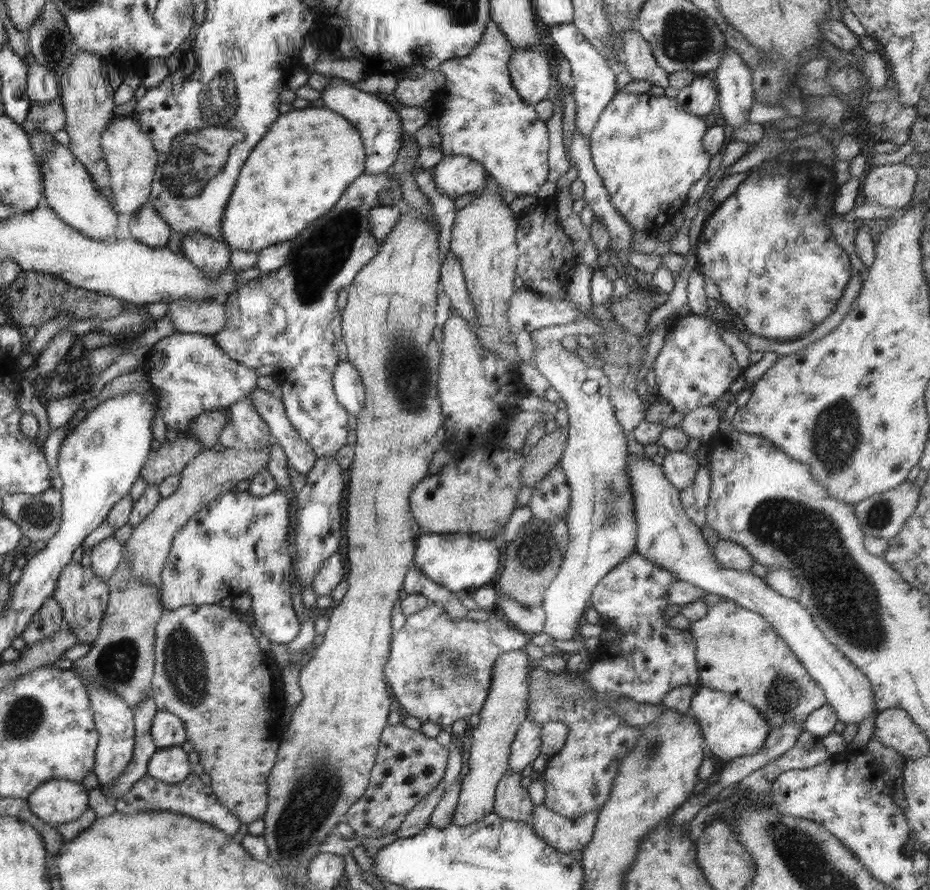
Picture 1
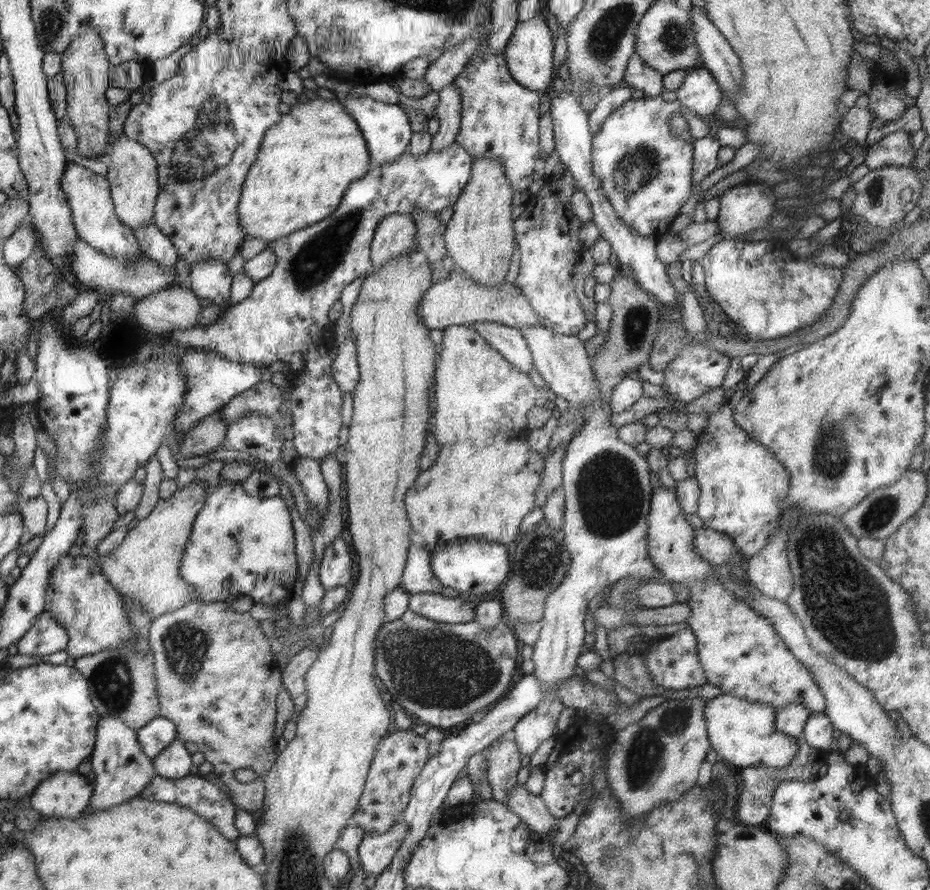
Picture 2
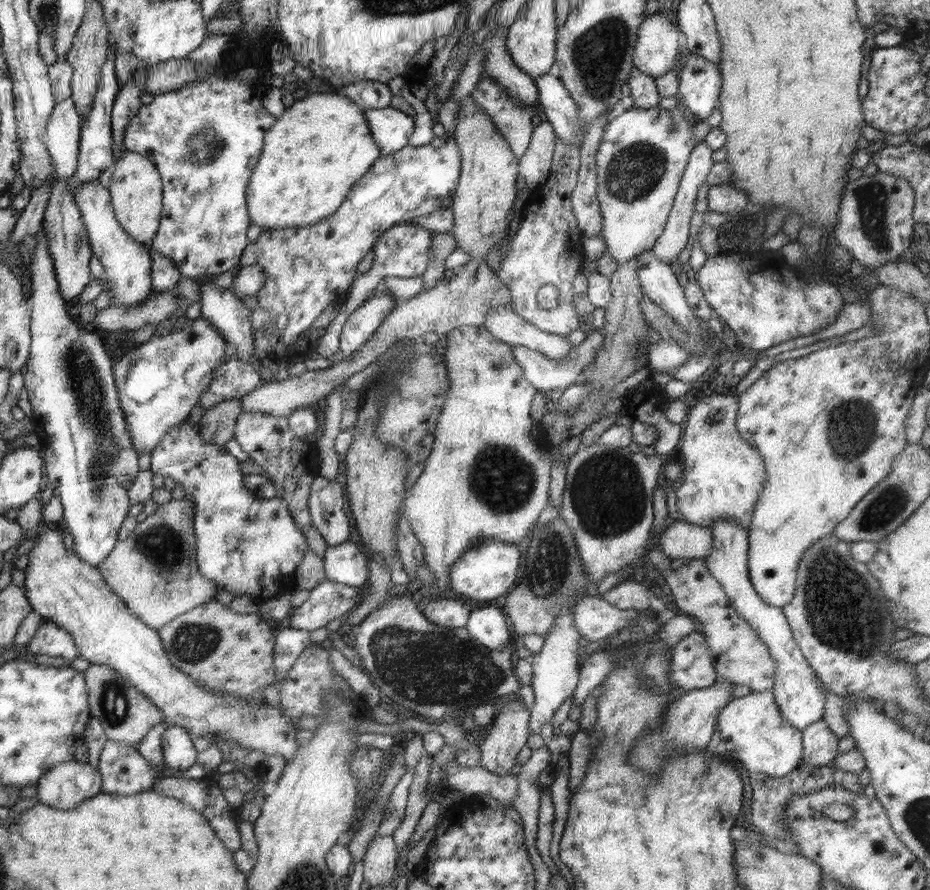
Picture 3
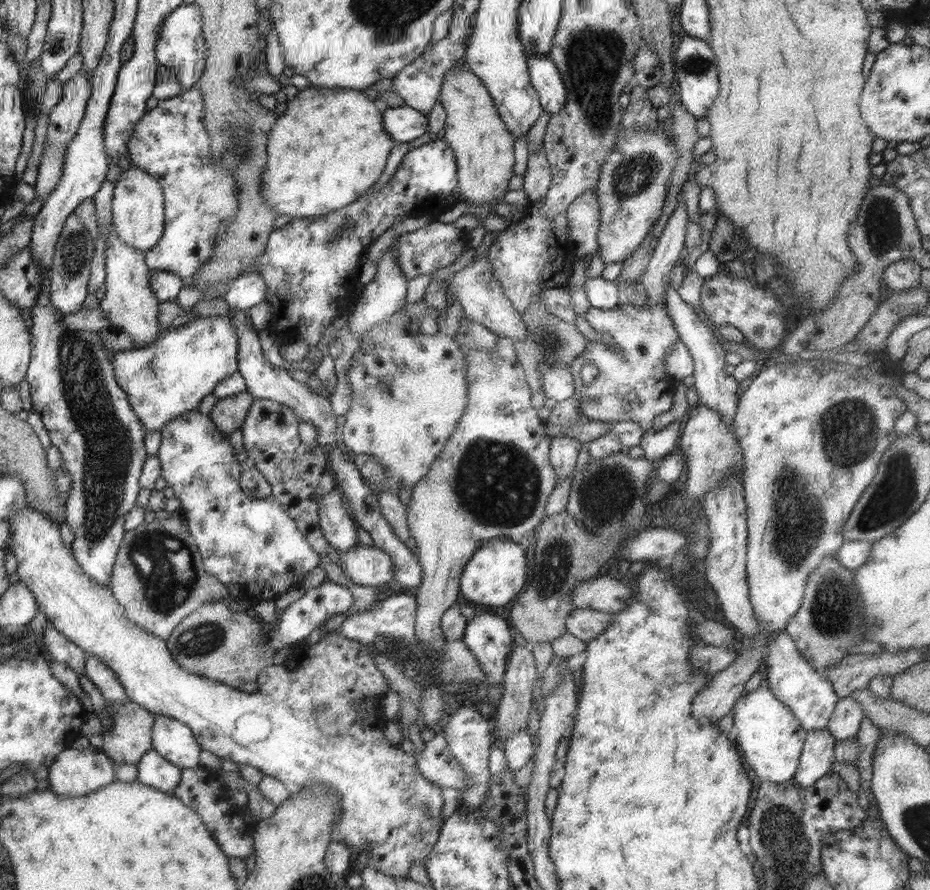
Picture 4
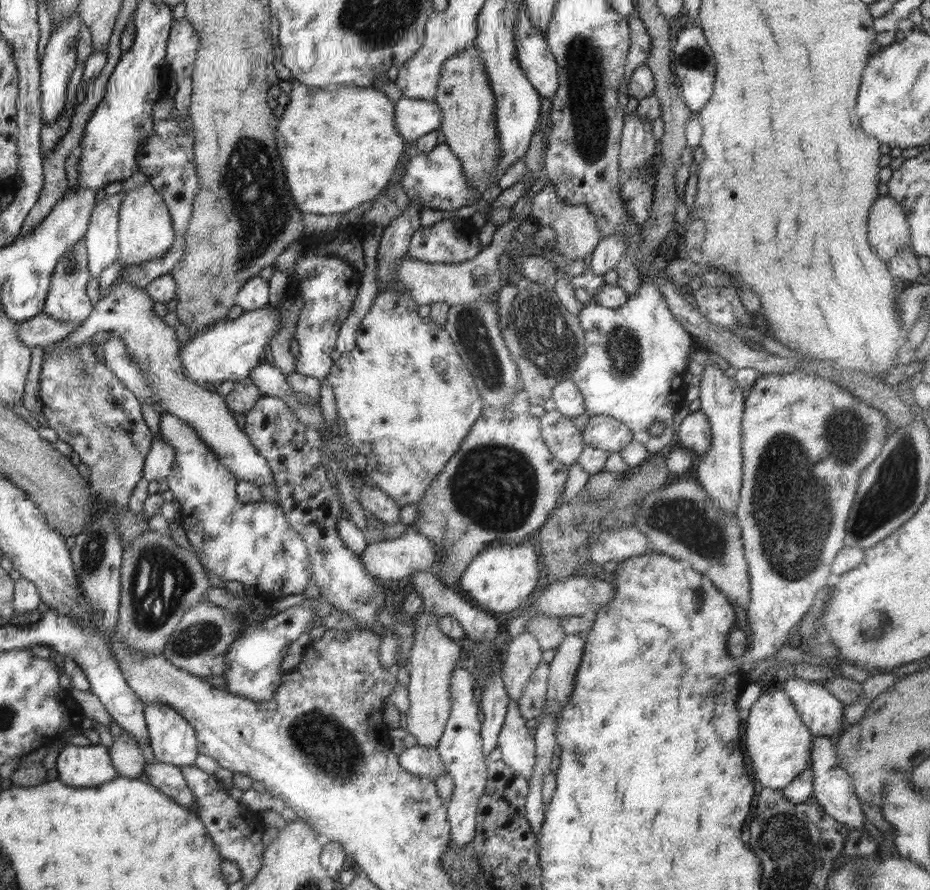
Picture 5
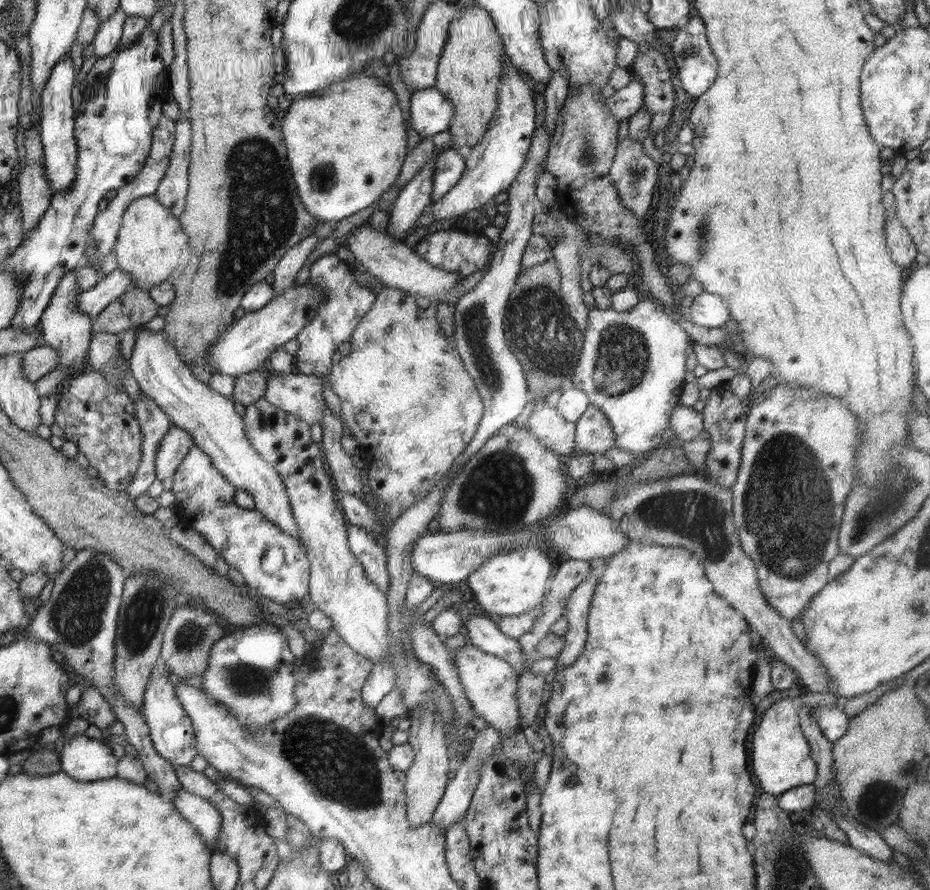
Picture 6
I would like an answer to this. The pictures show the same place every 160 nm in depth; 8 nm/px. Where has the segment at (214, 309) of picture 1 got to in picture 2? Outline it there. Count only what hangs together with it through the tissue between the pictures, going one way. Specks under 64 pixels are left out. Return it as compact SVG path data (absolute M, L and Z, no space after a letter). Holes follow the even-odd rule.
M171 286L136 300L134 320L148 333L172 332L197 327L203 307L200 297L185 286Z

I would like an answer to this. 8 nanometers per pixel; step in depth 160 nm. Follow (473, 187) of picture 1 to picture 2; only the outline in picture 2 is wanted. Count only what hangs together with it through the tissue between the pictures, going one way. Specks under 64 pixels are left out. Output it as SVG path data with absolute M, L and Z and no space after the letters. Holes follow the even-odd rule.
M454 142L448 148L442 148L440 152L430 150L425 154L415 155L408 150L388 164L372 164L362 178L349 184L345 197L328 218L303 228L302 231L266 243L266 247L276 254L277 263L270 276L253 284L249 297L235 305L230 304L214 324L199 324L194 328L173 330L170 340L184 347L217 352L232 362L252 364L262 370L277 360L287 364L289 371L286 375L292 386L288 406L294 421L292 442L300 458L327 459L336 452L339 446L338 434L343 427L341 416L343 392L332 378L333 360L328 353L328 348L334 342L330 332L332 323L329 317L330 307L340 300L342 289L347 284L373 269L370 249L375 228L380 220L394 213L411 214L416 207L439 213L453 205L472 176L472 163L473 156Z

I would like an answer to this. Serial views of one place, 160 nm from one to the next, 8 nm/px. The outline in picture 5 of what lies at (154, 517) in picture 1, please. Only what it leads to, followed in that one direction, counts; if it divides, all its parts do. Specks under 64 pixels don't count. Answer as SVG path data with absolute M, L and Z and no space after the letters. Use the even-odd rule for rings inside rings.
M148 531L142 536L128 543L124 547L121 568L122 598L120 602L120 616L118 624L118 638L122 639L128 648L145 655L162 653L171 635L179 626L183 614L204 600L208 600L208 592L212 592L212 576L208 576L208 569L200 562L197 554L190 548L182 547L170 536L160 532Z

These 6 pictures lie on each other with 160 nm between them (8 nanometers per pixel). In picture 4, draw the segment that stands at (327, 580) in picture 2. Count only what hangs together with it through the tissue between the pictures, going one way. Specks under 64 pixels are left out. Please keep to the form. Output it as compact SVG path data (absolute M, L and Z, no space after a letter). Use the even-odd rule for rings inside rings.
M358 544L339 552L339 566L354 583L379 587L393 578L392 557L378 547Z

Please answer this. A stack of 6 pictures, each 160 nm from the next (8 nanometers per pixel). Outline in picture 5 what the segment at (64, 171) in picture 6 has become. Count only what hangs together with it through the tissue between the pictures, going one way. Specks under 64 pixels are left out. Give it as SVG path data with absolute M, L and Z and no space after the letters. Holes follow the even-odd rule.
M76 14L62 21L55 29L52 29L46 52L44 52L42 60L40 60L41 109L48 126L52 125L51 122L54 122L58 116L61 116L61 110L64 108L66 84L68 84L70 74L74 72L74 68L79 62L79 60L76 60L76 44L79 44L79 39L82 37L80 32L82 25L82 17L80 14Z

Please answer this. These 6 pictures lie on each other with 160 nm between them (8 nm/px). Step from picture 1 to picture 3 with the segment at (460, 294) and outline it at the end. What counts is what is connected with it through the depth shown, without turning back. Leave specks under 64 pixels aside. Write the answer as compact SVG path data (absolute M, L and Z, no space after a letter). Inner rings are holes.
M602 330L588 332L584 341L575 346L564 360L550 360L538 352L530 350L528 347L511 345L511 350L513 350L516 362L522 367L524 378L529 380L537 391L542 393L560 391L563 393L570 385L572 386L580 380L582 370L595 359L597 350L602 346L602 343Z

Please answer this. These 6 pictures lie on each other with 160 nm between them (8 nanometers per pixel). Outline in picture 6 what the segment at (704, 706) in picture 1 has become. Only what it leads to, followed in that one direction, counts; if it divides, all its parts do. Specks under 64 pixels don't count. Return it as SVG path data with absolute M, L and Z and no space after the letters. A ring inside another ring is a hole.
M803 691L794 698L785 694L780 701L772 704L761 716L758 728L754 730L750 744L752 770L764 792L779 796L800 785L812 785L816 778L816 761L811 757L809 742L802 732L798 711L803 706L838 706L841 701L829 692Z

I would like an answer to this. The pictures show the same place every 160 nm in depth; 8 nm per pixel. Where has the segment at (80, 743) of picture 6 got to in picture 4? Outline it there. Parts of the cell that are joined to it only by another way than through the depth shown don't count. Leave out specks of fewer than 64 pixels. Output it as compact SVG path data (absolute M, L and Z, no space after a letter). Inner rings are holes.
M90 746L79 751L69 747L48 767L48 786L60 796L84 796L114 783L113 760L101 749Z

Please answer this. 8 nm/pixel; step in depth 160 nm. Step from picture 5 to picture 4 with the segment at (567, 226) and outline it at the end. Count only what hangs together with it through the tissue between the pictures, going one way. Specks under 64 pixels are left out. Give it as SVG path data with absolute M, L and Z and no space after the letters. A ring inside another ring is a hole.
M545 147L529 154L523 179L524 186L522 189L528 195L531 205L535 206L536 202L546 197L548 188L551 186L552 172ZM584 192L567 208L569 238L576 245L578 258L599 250L600 219L599 202L593 192Z

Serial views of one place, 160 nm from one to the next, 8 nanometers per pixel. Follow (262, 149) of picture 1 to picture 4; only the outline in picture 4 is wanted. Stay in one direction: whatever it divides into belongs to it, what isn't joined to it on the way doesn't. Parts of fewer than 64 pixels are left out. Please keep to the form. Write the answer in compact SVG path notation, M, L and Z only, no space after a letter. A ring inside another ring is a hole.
M306 87L299 90L298 95L294 97L292 102L288 102L286 112L279 116L278 122L271 130L270 140L268 140L268 152L272 152L272 160L268 160L268 172L264 172L264 199L268 200L271 208L276 208L279 216L291 216L293 219L308 219L315 218L328 214L330 211L337 211L341 208L347 207L349 204L356 202L360 196L364 195L366 191L373 186L373 184L380 178L388 155L392 147L397 144L390 138L390 135L384 130L382 124L382 110L380 110L373 100L370 100L365 91L352 90L349 88L320 88Z

